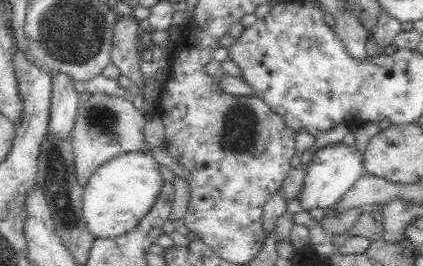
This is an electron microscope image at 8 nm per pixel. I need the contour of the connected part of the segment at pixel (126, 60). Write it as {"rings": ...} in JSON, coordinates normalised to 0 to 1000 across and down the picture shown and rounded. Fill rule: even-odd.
{"rings":[[[279,60],[265,124],[262,237],[281,252],[286,282],[305,289],[314,331],[343,346],[340,297],[331,271],[331,207],[322,173],[324,135],[336,128],[326,79],[310,64]]]}

